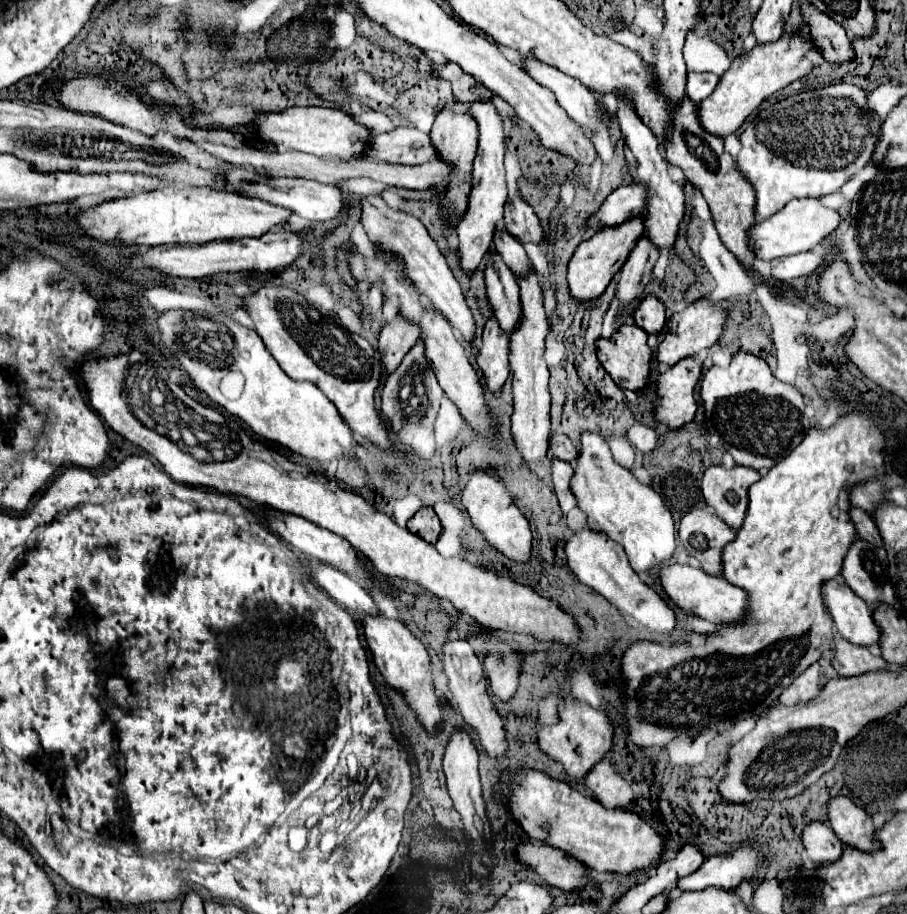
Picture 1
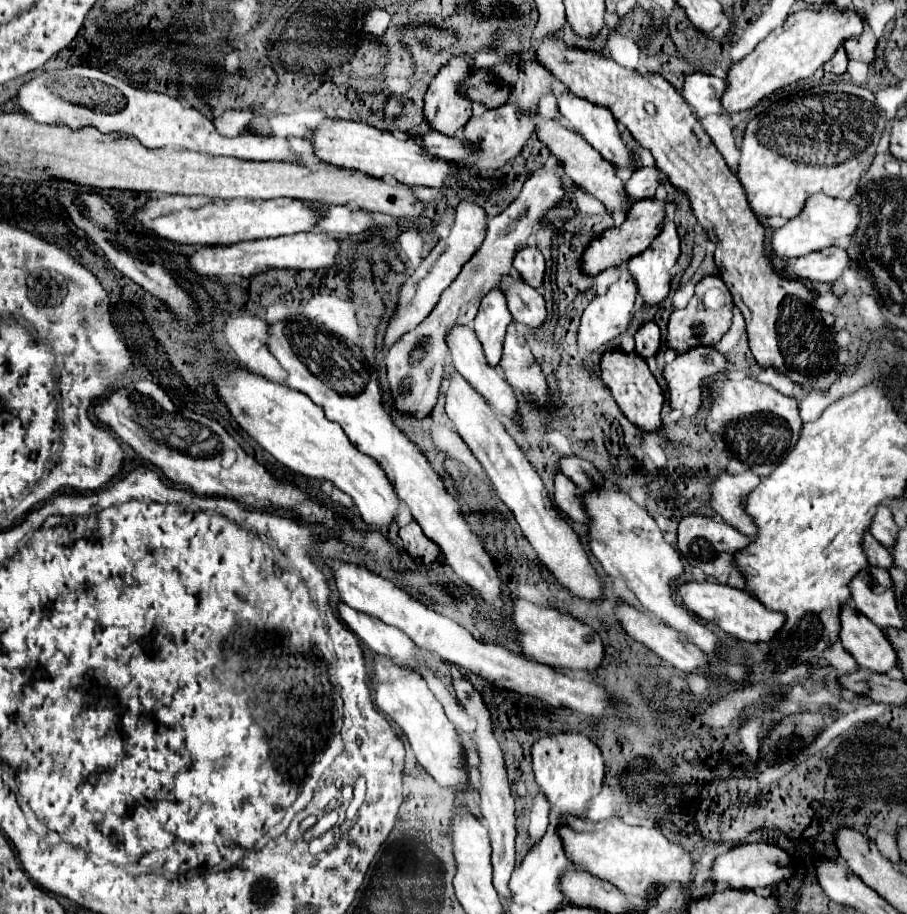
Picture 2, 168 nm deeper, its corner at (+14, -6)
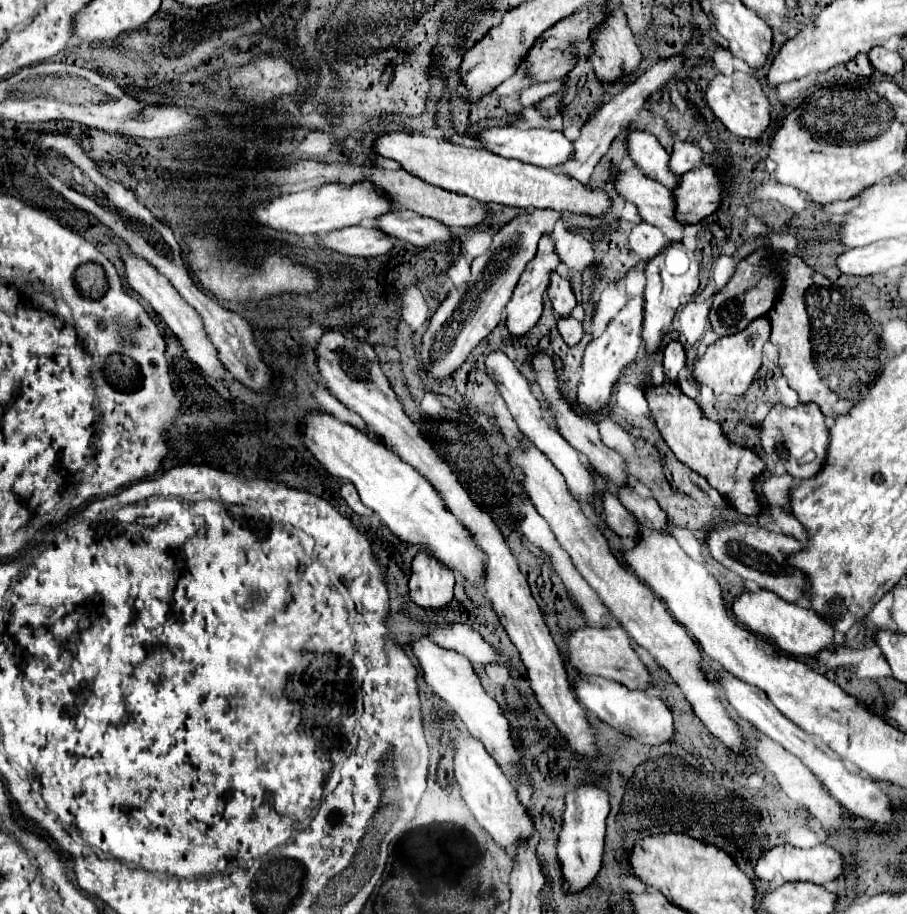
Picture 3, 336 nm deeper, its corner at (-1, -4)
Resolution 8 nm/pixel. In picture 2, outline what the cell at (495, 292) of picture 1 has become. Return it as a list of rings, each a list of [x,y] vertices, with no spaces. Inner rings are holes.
[[[515,322],[507,326],[505,342],[503,342],[503,356],[499,366],[503,368],[505,378],[513,386],[515,392],[525,394],[529,400],[535,402],[537,408],[547,406],[547,382],[541,374],[527,342],[517,334]]]

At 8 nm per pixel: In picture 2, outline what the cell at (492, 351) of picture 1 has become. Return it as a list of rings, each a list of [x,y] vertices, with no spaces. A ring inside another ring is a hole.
[[[493,288],[479,306],[477,318],[473,320],[473,330],[483,346],[487,364],[495,368],[501,360],[501,342],[505,336],[505,326],[511,322],[511,314],[505,306],[505,296],[499,288]]]

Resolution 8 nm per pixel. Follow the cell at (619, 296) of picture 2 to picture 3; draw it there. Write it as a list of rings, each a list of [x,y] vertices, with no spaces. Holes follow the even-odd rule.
[[[642,296],[632,298],[618,312],[618,316],[608,324],[604,334],[586,346],[584,360],[582,360],[582,372],[580,372],[580,380],[578,380],[578,388],[576,388],[576,402],[582,410],[596,412],[596,410],[604,408],[604,404],[608,404],[608,400],[612,396],[616,382],[622,378],[624,370],[630,364],[634,364],[638,350],[640,350],[640,324],[642,324],[642,316],[644,316],[642,304],[644,304]]]

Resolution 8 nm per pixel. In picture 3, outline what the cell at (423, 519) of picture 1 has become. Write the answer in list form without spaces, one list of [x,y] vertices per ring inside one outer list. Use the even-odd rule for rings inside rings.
[[[420,550],[412,560],[408,590],[410,600],[422,610],[442,610],[454,598],[454,572],[448,572],[448,568],[436,562],[434,556]]]

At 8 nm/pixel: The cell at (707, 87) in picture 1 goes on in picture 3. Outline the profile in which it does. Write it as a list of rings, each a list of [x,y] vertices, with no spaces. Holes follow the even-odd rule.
[[[734,72],[732,76],[716,76],[710,82],[706,92],[708,106],[716,114],[716,118],[734,134],[742,138],[760,138],[770,126],[770,102],[754,74],[748,72]]]

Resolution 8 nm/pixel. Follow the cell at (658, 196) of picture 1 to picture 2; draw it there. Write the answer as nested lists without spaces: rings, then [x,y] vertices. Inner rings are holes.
[[[671,220],[663,222],[661,234],[653,244],[629,260],[629,272],[633,274],[639,294],[647,306],[661,302],[669,292],[671,268],[679,256],[679,236]]]

